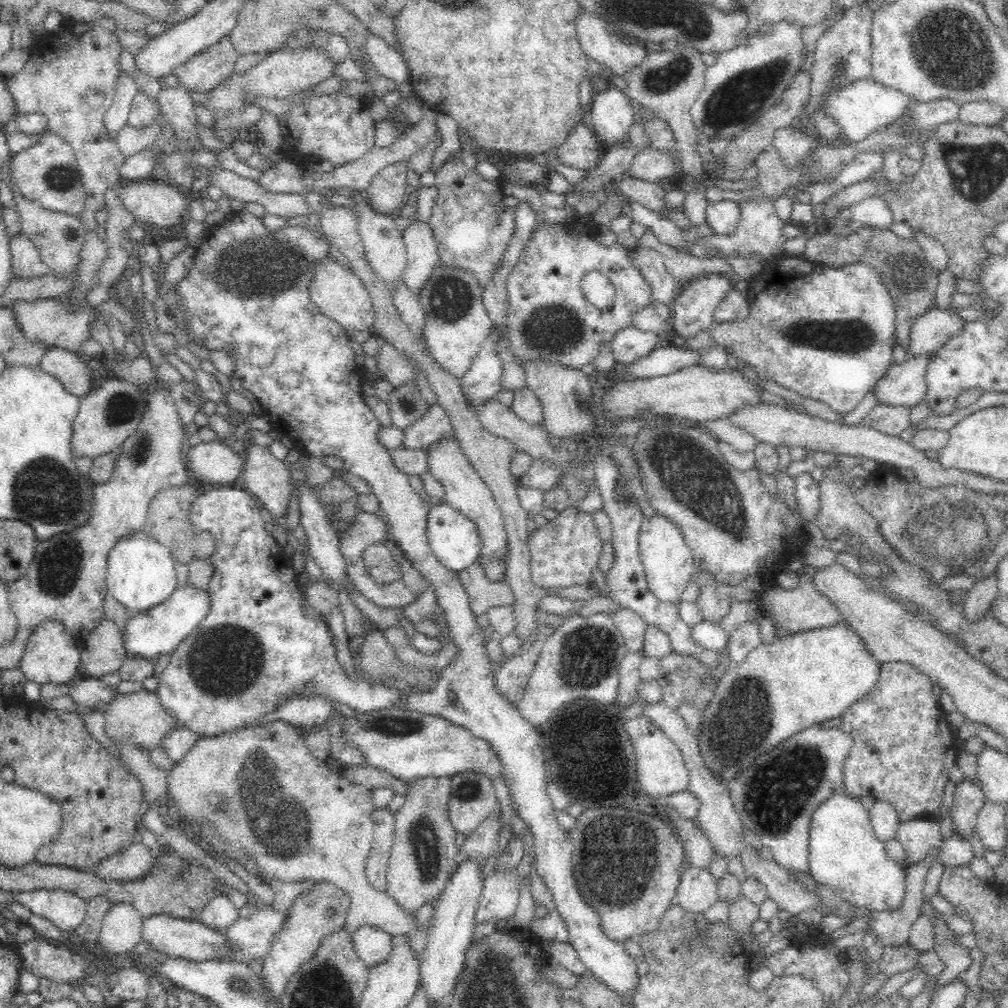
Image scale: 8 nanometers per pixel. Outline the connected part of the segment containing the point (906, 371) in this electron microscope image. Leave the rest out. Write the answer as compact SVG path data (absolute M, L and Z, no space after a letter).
M928 357L890 364L869 392L877 406L916 407L925 396L924 372Z

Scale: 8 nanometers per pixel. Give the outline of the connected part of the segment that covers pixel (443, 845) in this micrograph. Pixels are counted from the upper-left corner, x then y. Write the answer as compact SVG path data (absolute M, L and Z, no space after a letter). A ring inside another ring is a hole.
M421 775L410 778L408 792L404 794L404 804L394 813L394 830L392 842L389 843L388 860L386 860L387 892L391 898L400 903L406 911L418 911L429 899L440 895L449 882L449 872L456 858L455 828L449 818L451 800L451 775Z

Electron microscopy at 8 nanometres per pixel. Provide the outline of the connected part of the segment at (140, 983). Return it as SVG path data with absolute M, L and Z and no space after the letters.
M144 967L122 968L111 974L109 978L110 987L123 1001L141 1000L145 1001L150 993L150 982L146 980Z

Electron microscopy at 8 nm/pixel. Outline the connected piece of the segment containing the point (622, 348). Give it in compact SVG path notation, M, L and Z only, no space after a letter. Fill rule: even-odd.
M624 326L610 338L612 357L616 362L632 362L656 347L656 333L640 330L635 326Z

